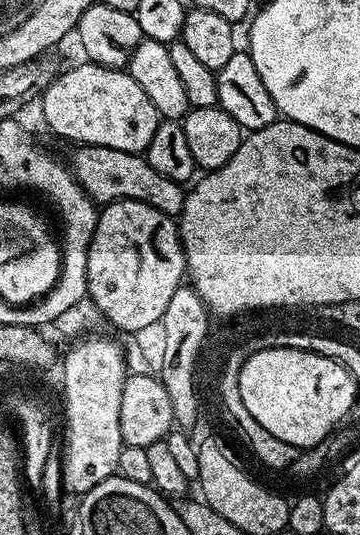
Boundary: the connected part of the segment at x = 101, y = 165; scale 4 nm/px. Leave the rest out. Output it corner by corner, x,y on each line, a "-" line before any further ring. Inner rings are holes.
77,145
72,154
70,169
78,180
78,184
93,202
107,204
118,200
142,200
162,212
178,216
184,211
186,190
181,183
162,176
162,172
154,172
147,157
118,152
118,148
102,148
101,146

